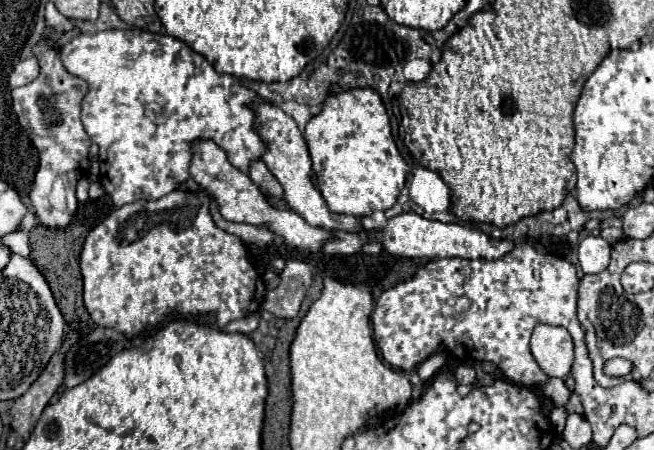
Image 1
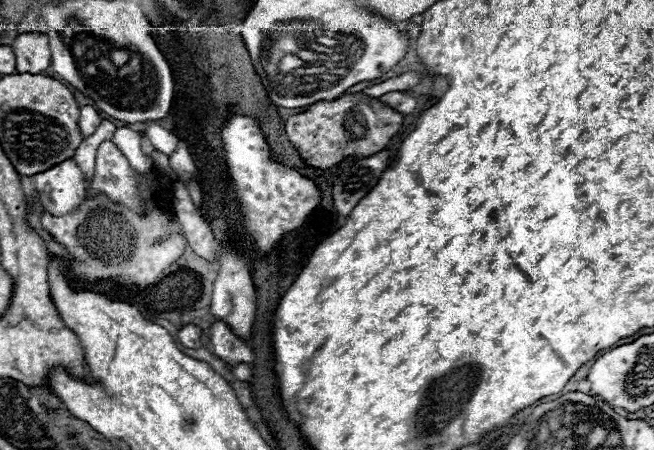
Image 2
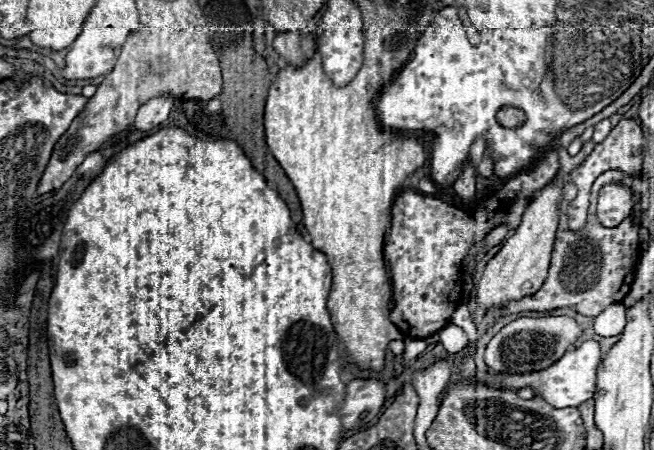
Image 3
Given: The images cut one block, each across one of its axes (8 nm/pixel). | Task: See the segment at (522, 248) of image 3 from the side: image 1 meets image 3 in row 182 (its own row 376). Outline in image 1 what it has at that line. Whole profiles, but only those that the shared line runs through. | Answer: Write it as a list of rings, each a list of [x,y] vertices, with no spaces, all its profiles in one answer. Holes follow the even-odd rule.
[[[540,324],[530,338],[530,352],[546,376],[564,378],[574,362],[574,346],[570,334],[560,326]]]

